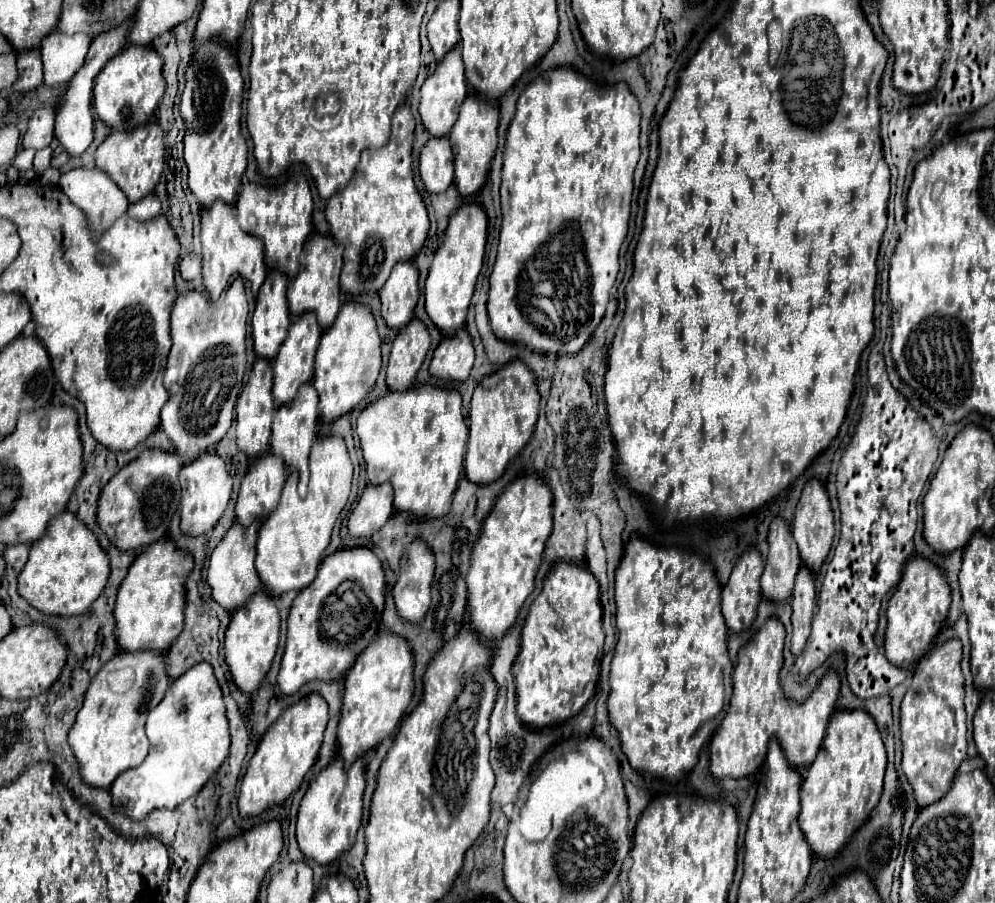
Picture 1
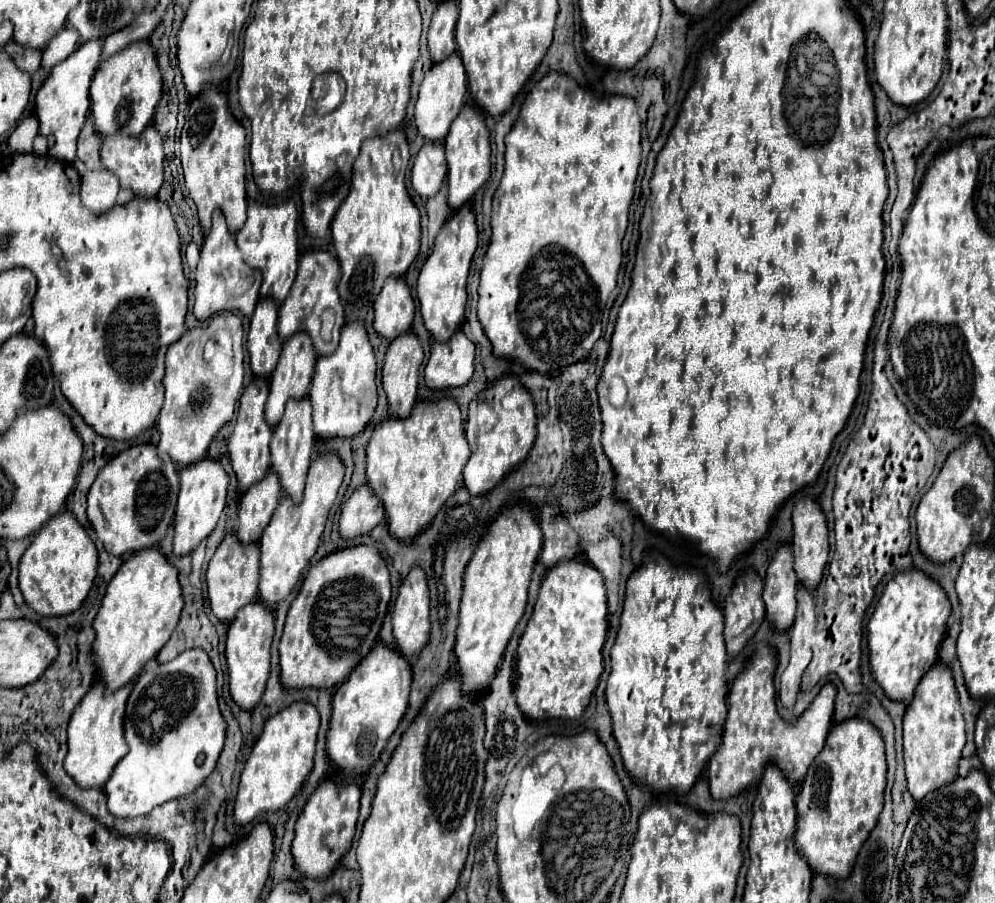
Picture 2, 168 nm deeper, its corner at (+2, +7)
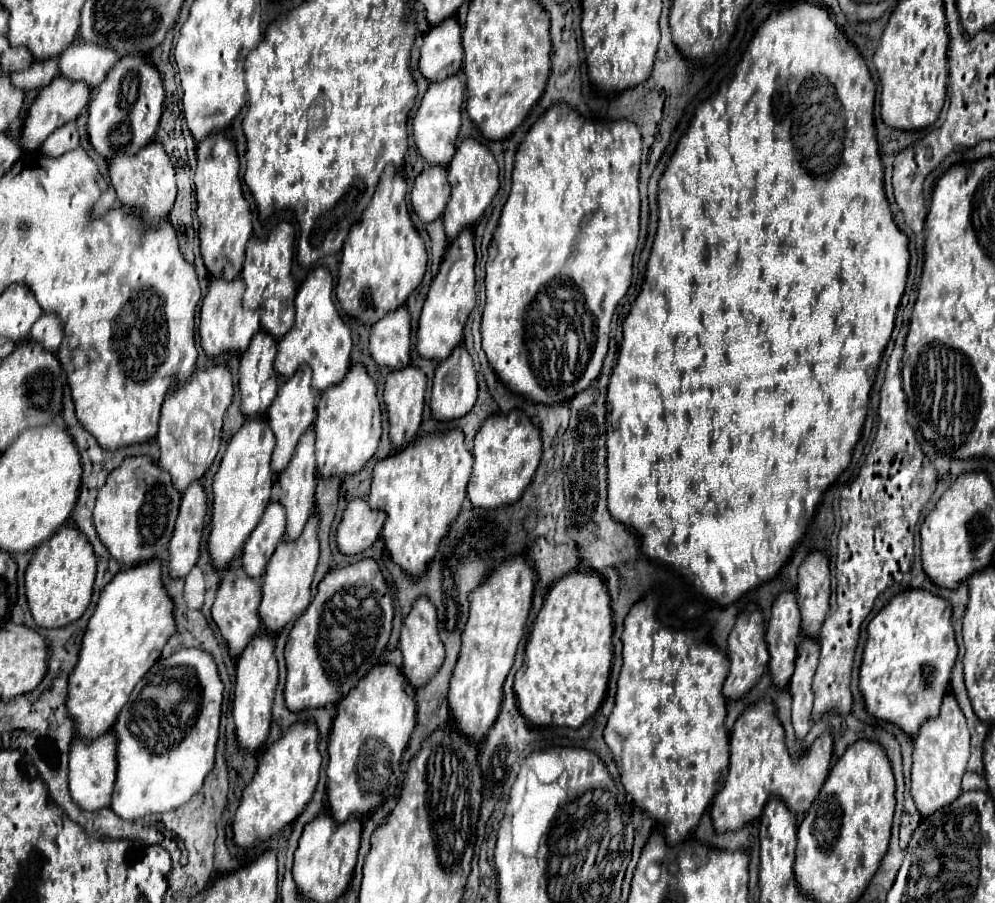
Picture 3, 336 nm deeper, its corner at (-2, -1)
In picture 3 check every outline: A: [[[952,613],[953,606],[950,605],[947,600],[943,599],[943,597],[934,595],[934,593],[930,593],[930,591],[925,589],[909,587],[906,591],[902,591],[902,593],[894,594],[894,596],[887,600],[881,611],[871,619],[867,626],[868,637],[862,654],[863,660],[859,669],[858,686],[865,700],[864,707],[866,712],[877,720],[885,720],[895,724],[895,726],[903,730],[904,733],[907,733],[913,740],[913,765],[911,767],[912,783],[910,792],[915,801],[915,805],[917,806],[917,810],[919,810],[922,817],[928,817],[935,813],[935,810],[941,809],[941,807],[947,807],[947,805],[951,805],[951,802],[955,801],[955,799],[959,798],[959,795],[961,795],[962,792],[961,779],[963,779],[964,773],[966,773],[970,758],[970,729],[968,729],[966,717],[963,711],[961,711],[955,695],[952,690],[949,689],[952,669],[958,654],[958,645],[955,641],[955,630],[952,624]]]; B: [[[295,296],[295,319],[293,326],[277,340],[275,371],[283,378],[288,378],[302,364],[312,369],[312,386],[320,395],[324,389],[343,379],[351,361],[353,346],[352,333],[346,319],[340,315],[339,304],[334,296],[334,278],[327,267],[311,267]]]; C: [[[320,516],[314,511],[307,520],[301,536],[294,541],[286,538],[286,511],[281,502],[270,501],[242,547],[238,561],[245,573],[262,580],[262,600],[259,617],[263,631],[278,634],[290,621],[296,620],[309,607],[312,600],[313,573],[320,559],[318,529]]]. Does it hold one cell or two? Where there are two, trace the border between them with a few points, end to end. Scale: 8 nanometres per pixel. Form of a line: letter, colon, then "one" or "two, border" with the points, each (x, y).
A: two, border (949, 689), (942, 696), (936, 715), (928, 718), (918, 728), (913, 738)
B: one
C: two, border (284, 536), (266, 562), (261, 578)

